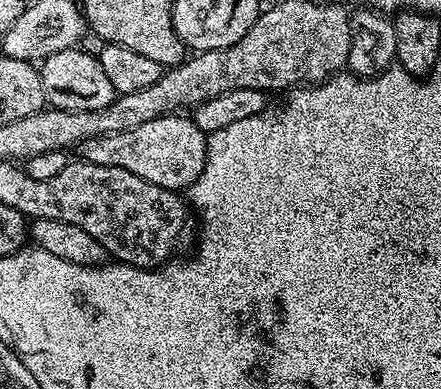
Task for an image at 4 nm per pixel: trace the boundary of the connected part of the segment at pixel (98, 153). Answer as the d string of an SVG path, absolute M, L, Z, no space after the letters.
M179 112L162 114L141 128L133 128L120 134L102 134L79 143L78 153L86 161L109 168L125 168L133 176L141 176L149 184L157 184L163 190L186 191L203 174L205 156L209 153L209 138L190 117L182 118Z

